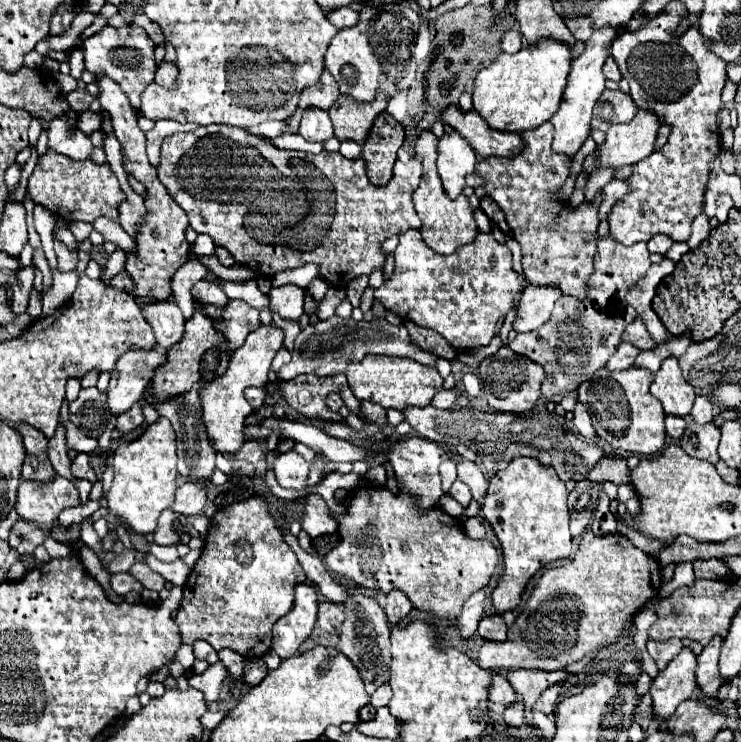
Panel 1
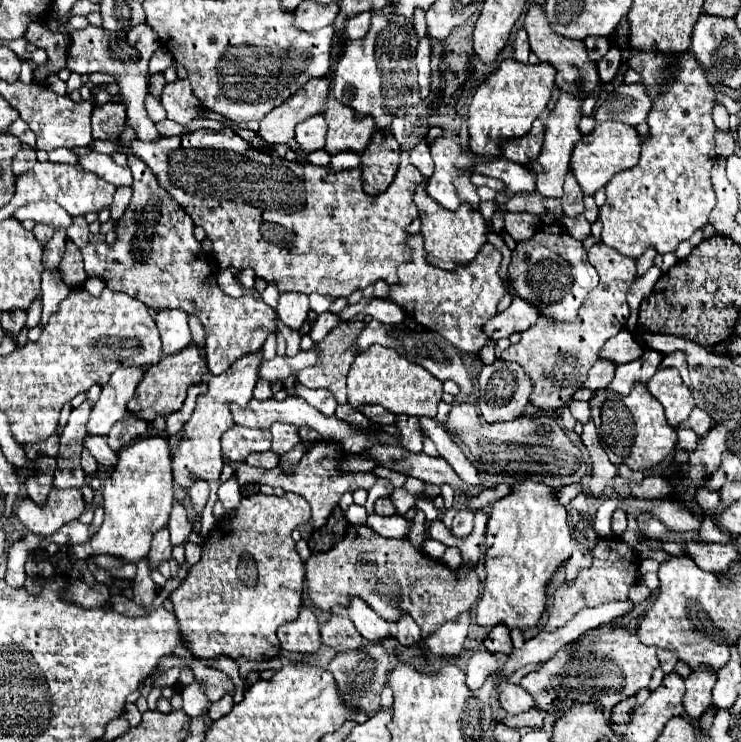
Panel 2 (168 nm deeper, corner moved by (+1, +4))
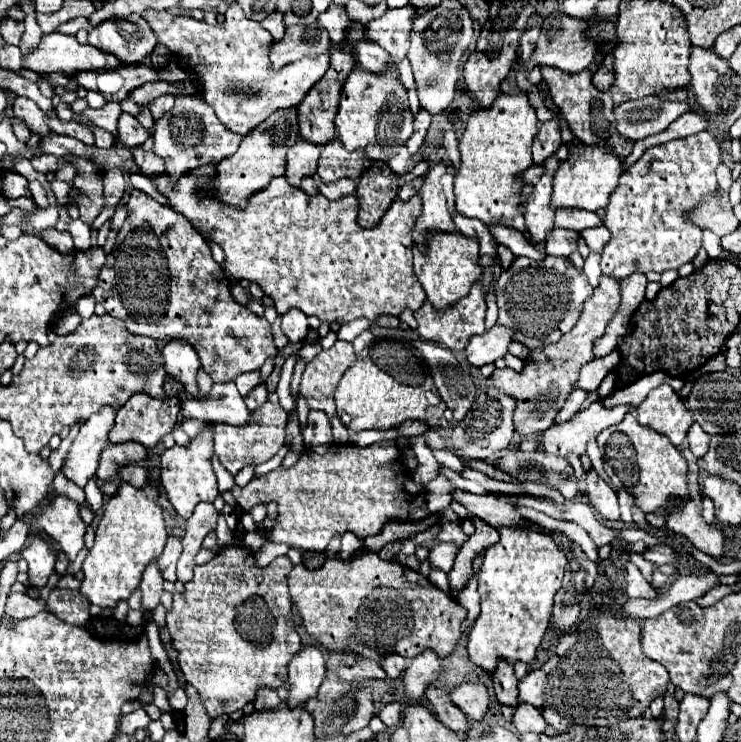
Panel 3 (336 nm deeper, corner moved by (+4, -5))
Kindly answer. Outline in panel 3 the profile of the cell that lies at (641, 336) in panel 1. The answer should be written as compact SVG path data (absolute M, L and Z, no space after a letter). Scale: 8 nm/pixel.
M614 349L612 353L604 355L604 357L598 357L598 359L592 359L590 363L586 363L580 371L580 379L576 383L576 387L584 387L586 391L596 391L600 381L610 373L614 371L618 365L620 365L620 351Z

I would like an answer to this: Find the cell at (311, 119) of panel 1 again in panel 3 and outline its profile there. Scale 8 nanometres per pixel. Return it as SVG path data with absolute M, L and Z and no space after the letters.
M298 139L286 157L286 177L292 185L300 187L300 179L316 173L316 163L320 157L320 147L316 143L308 143L306 139Z

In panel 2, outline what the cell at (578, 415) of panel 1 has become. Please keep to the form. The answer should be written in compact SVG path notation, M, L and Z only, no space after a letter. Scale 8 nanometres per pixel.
M589 422L583 426L583 446L587 448L589 460L591 460L591 482L589 482L589 494L593 498L601 498L609 488L611 480L617 476L617 466L613 466L605 454L605 450L599 444L595 424Z

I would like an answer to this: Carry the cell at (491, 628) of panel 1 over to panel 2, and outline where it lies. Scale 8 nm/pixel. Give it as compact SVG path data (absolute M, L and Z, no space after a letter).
M495 626L489 636L485 638L483 646L487 648L487 652L495 654L495 652L503 652L503 654L511 654L513 652L513 644L511 644L511 638L509 638L509 630L507 626Z

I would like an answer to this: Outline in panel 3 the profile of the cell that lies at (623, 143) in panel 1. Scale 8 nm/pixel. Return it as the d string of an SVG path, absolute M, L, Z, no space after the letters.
M574 145L566 161L560 163L554 175L552 207L580 207L586 211L604 209L608 205L610 193L616 189L618 179L624 171L624 161L606 145Z

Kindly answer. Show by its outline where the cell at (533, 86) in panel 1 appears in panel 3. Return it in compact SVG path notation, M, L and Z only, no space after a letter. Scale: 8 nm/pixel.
M518 91L518 93L500 93L494 103L488 109L476 109L466 125L464 137L460 139L460 155L462 155L462 165L456 173L454 179L454 195L456 195L456 209L466 215L466 217L476 217L482 223L502 223L508 227L524 229L524 217L518 211L518 203L522 201L520 191L522 185L514 175L528 169L532 165L532 139L538 131L538 119L536 119L536 109L530 105L528 91Z

